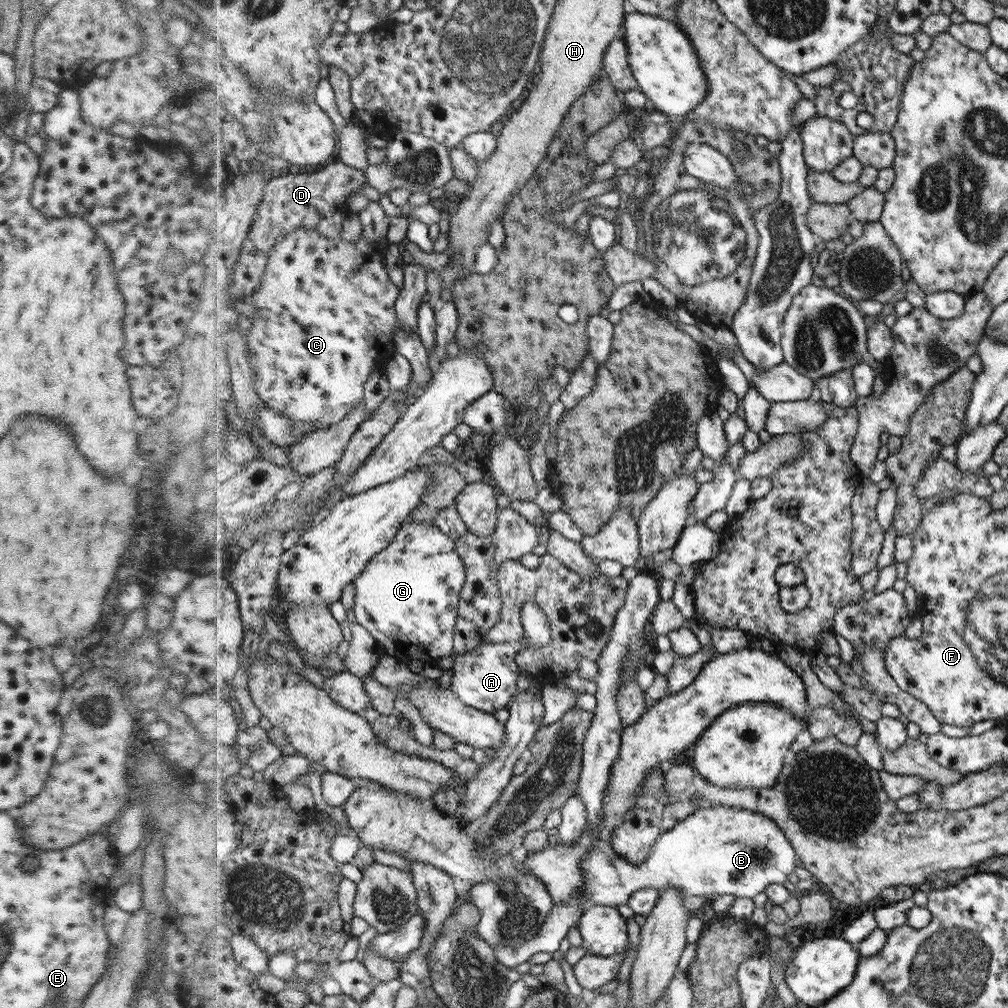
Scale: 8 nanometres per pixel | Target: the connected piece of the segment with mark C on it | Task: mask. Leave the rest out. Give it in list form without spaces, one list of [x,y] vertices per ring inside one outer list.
[[[299,228],[291,232],[284,240],[275,246],[272,256],[267,266],[265,276],[263,277],[263,285],[256,291],[255,296],[250,298],[250,302],[254,303],[260,309],[260,312],[253,320],[253,326],[248,334],[248,354],[250,362],[254,368],[255,387],[262,403],[268,409],[276,410],[280,414],[296,420],[296,422],[316,422],[316,429],[313,432],[322,432],[322,430],[330,430],[334,424],[340,424],[350,417],[350,414],[356,410],[358,404],[364,402],[366,394],[366,384],[374,372],[374,368],[380,370],[382,364],[387,362],[399,352],[395,334],[400,326],[399,312],[397,311],[397,302],[402,294],[402,288],[399,288],[392,282],[388,268],[384,263],[386,250],[381,254],[376,254],[380,241],[371,242],[365,233],[358,242],[349,242],[343,235],[332,240],[324,236],[315,228]]]

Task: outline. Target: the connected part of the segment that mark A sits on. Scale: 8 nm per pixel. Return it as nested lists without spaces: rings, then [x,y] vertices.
[[[520,642],[481,643],[478,648],[454,657],[452,691],[460,695],[460,700],[478,710],[495,714],[501,708],[507,708],[516,694],[517,682],[522,673],[515,661],[515,654],[521,649]]]

